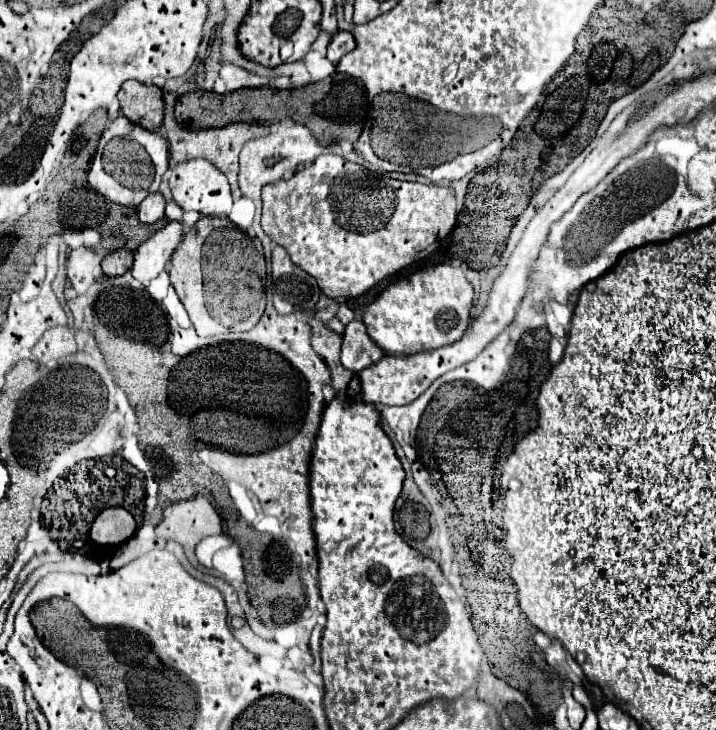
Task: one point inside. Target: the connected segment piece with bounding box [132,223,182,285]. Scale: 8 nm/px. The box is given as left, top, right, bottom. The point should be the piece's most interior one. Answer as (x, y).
(150, 258)

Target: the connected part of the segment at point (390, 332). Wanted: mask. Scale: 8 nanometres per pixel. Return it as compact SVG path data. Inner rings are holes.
M434 265L388 285L368 305L362 321L374 343L386 353L414 355L458 341L470 323L472 285L458 265Z

